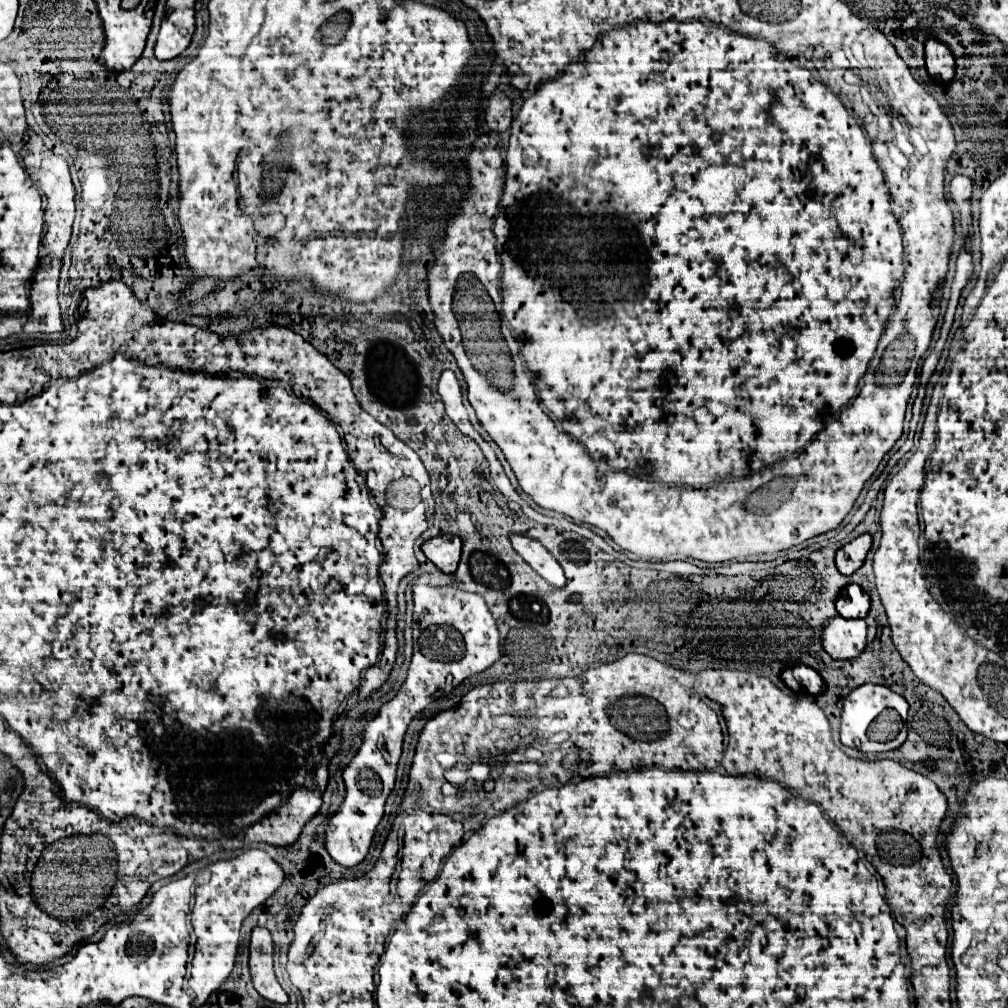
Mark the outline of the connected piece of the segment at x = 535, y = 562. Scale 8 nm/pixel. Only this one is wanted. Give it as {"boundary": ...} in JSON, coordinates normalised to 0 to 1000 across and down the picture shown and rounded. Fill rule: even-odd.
{"boundary":[[[508,530],[506,532],[508,544],[540,573],[544,575],[548,581],[558,583],[562,573],[558,567],[558,562],[554,560],[554,556],[530,534],[524,534],[520,530]],[[556,565],[556,567],[554,567]]]}

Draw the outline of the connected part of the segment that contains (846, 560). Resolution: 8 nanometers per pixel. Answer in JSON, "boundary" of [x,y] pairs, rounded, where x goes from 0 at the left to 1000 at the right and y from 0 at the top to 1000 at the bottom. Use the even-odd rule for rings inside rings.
{"boundary":[[[855,530],[849,536],[845,536],[839,542],[835,542],[829,548],[829,562],[831,562],[831,565],[837,571],[847,569],[857,560],[857,554],[859,554],[863,542],[865,542],[865,532],[863,530]]]}

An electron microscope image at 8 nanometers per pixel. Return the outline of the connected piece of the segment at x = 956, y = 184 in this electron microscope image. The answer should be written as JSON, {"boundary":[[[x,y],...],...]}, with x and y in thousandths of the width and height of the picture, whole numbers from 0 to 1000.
{"boundary":[[[946,175],[942,183],[942,192],[944,198],[952,204],[954,210],[954,224],[962,226],[964,222],[964,212],[962,212],[962,194],[964,194],[964,179],[956,175]]]}

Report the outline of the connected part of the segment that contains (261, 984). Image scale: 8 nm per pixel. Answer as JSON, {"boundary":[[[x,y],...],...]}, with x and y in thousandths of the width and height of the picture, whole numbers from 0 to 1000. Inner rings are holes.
{"boundary":[[[252,921],[248,933],[248,966],[254,984],[274,996],[284,996],[286,986],[280,982],[270,960],[270,929],[264,921]]]}

